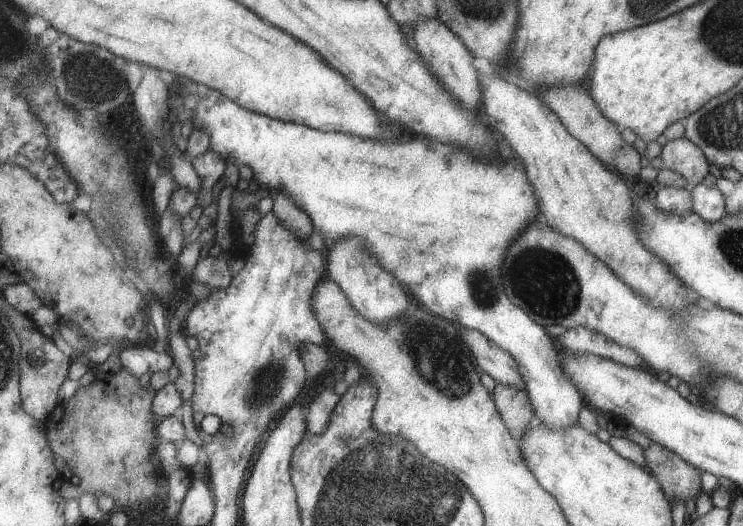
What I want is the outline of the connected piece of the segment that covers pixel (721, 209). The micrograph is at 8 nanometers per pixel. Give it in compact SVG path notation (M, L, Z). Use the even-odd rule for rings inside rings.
M703 183L694 185L691 190L693 198L693 212L701 216L706 222L718 222L727 214L725 196L716 187L707 187Z

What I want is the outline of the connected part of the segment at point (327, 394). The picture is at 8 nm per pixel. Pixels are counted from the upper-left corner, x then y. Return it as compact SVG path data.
M327 388L311 404L308 412L310 432L315 435L325 435L333 421L337 406L343 396Z

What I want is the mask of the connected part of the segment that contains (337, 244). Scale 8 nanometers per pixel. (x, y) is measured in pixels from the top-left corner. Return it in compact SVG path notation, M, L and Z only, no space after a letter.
M361 236L332 242L328 259L328 274L342 285L350 300L353 300L354 306L370 322L385 325L408 311L408 298L403 284L380 264L376 256L367 251L366 243L363 243Z

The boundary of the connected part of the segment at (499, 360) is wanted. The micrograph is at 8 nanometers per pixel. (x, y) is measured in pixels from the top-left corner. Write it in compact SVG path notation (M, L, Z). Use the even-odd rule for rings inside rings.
M462 328L462 338L472 350L480 373L490 375L496 383L525 390L525 380L518 370L518 363L507 350L476 329Z

